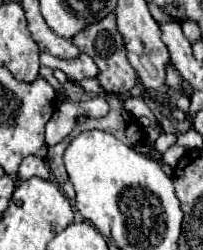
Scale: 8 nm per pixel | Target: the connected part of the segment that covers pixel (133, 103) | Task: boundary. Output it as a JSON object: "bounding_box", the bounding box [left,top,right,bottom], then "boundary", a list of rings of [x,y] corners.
{"bounding_box":[125,97,163,133],"boundary":[[[129,97],[129,99],[125,99],[125,109],[127,109],[133,117],[147,117],[152,123],[157,123],[161,129],[161,133],[163,133],[161,123],[152,111],[149,111],[149,107],[145,105],[145,101],[143,101],[141,97]]]}

